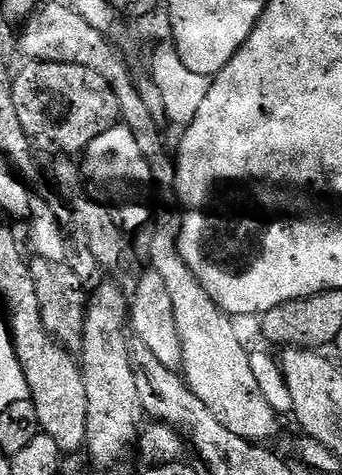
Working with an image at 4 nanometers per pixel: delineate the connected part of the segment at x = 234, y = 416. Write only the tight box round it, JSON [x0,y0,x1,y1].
[150,211,280,443]

